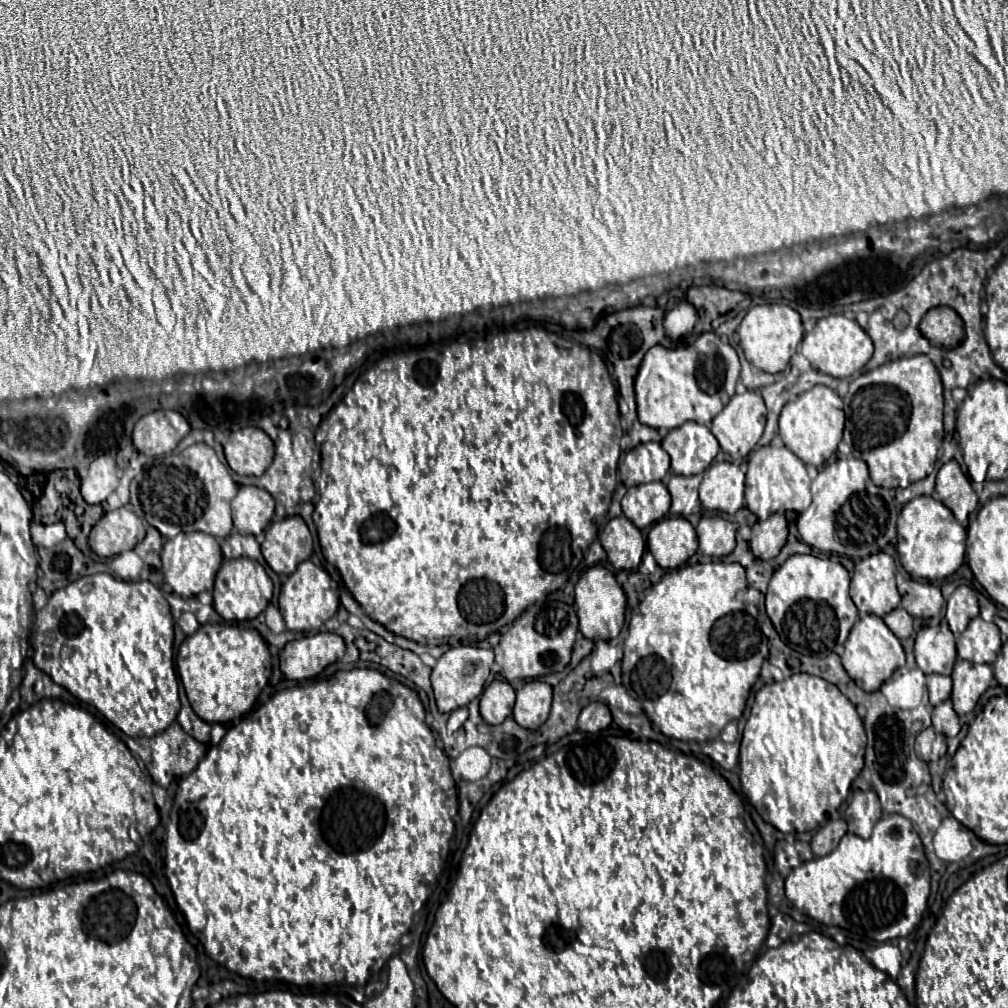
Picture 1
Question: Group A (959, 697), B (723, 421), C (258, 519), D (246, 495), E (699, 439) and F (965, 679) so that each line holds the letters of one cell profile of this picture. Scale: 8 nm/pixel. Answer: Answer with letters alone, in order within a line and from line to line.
A F
B
C D
E

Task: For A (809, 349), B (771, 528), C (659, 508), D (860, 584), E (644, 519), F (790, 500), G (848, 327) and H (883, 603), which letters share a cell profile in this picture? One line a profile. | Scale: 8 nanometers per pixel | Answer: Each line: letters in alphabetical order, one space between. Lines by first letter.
A G
B
C E
D H
F

